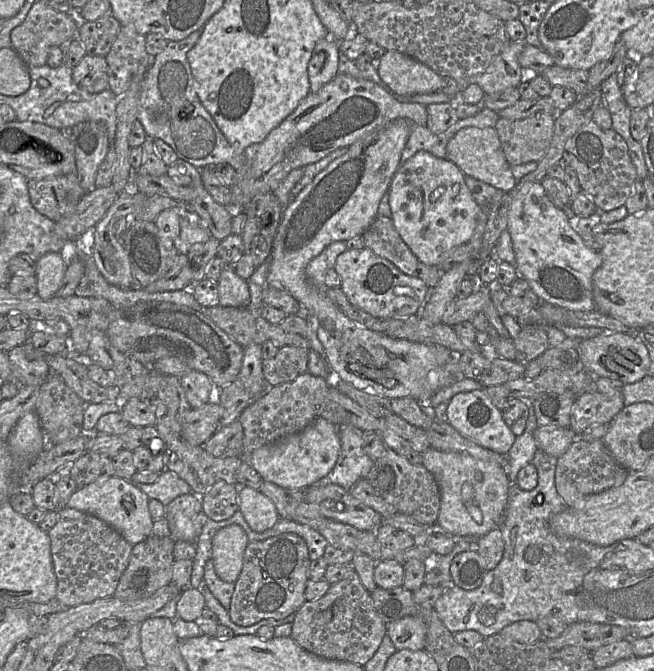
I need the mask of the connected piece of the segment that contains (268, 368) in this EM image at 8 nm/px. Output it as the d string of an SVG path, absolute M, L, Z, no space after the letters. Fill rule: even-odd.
M287 345L278 348L273 358L263 359L263 375L268 384L276 386L290 382L306 372L309 350Z

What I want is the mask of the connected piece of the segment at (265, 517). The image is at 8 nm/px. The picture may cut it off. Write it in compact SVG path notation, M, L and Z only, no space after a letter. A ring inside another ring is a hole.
M239 486L239 510L249 527L259 533L272 528L280 519L272 500L249 486Z

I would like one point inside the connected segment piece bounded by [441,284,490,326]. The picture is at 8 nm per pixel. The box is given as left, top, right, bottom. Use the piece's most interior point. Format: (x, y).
(459, 310)

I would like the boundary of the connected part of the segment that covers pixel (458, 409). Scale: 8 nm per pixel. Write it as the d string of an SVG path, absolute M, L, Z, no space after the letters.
M484 388L454 395L447 403L447 418L448 423L462 436L502 455L509 453L516 439L516 435L505 423L502 411L492 403Z

